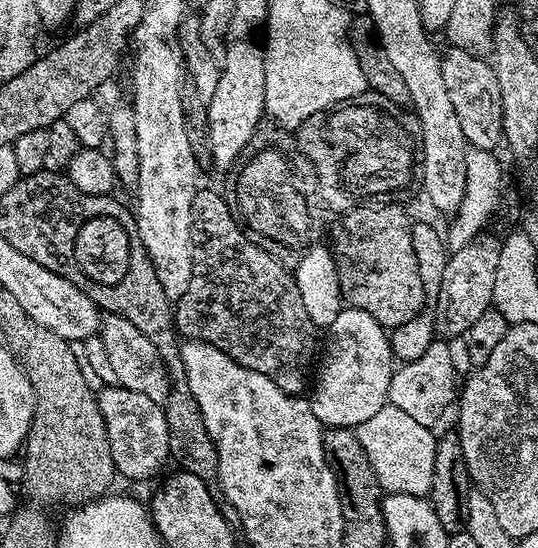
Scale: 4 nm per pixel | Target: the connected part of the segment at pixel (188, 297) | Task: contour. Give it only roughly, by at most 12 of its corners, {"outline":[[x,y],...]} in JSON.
{"outline":[[230,200],[191,201],[178,336],[301,395],[319,328]]}

